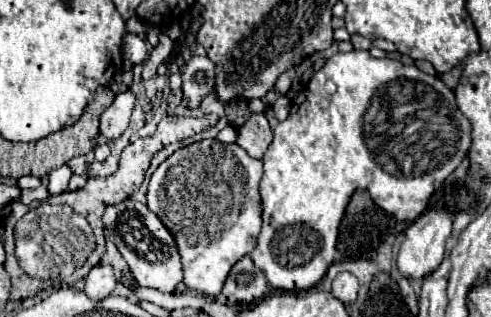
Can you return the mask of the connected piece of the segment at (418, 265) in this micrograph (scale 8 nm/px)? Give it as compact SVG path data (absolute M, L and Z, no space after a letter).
M433 209L419 217L407 231L405 231L405 241L399 249L397 255L397 269L403 277L409 279L423 279L423 275L431 275L435 267L443 261L445 255L445 243L451 237L451 213L445 209Z

